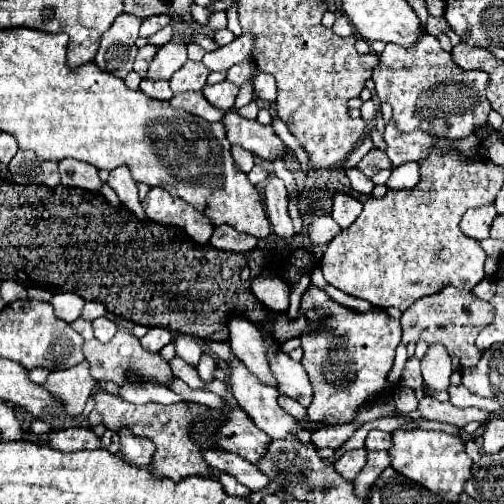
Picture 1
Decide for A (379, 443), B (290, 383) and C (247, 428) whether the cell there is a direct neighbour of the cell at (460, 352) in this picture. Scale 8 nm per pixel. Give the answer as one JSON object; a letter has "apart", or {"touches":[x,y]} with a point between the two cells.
{"A":"apart","B":"apart","C":"apart"}

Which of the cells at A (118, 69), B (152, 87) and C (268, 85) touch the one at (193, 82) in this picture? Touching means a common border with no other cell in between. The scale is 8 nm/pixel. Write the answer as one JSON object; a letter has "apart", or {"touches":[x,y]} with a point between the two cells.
{"A":"apart","B":{"touches":[170,87]},"C":"apart"}

